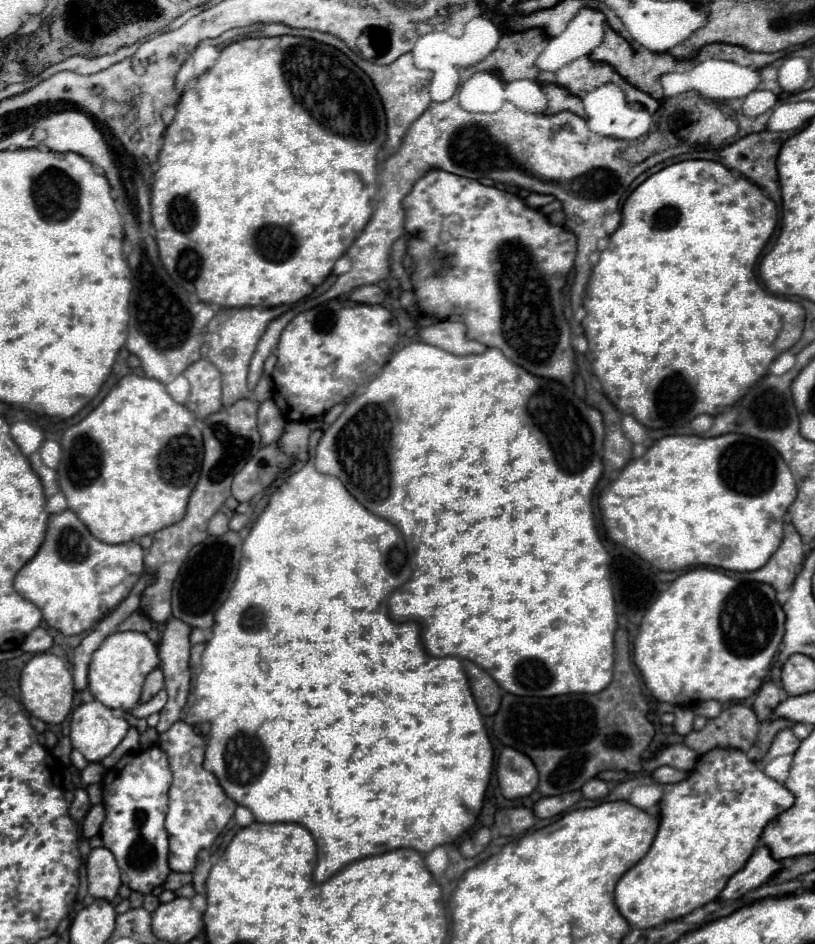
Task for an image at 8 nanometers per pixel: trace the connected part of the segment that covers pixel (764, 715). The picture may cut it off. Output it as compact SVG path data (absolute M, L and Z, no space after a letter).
M764 682L754 700L754 712L756 712L758 720L772 718L772 708L776 708L778 702L780 702L778 686L774 682Z

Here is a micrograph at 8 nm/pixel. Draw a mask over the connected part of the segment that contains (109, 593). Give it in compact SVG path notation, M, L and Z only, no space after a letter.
M64 510L62 514L50 516L46 540L40 546L38 554L16 574L14 590L42 610L42 616L50 628L66 636L72 636L90 630L104 616L108 616L128 596L132 586L142 576L142 570L144 570L144 548L138 542L126 542L116 546L104 544L88 532L88 528L78 520L74 512Z

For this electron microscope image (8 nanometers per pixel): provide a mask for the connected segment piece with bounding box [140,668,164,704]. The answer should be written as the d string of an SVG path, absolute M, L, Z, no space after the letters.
M156 668L156 670L152 670L152 672L148 674L148 678L146 678L146 682L144 682L140 702L142 702L142 704L148 702L148 700L150 700L152 696L156 696L162 688L164 688L164 676L162 676L162 670Z

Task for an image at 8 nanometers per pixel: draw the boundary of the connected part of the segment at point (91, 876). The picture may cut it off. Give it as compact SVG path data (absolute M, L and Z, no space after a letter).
M92 848L88 860L88 900L114 900L122 886L120 868L108 848Z

